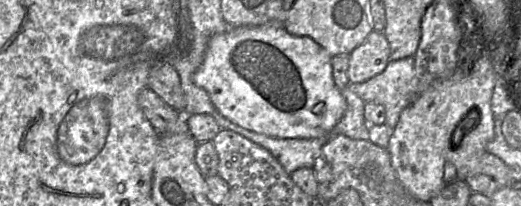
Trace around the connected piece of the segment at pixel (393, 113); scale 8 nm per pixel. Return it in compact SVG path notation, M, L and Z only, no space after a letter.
M414 56L390 60L380 74L363 83L350 83L348 87L364 102L383 105L386 111L385 124L394 129L401 112L415 99Z

